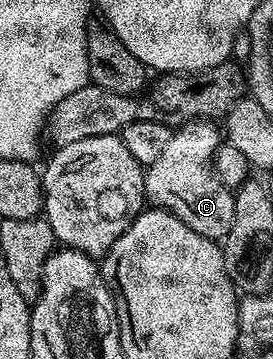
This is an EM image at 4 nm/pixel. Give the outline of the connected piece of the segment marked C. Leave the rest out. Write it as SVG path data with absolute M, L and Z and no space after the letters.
M189 121L172 132L166 149L158 159L147 164L144 173L144 193L153 208L169 211L178 221L190 225L194 233L207 239L223 240L234 221L235 194L222 186L212 165L212 157L222 142L212 121Z

